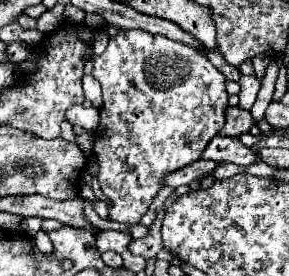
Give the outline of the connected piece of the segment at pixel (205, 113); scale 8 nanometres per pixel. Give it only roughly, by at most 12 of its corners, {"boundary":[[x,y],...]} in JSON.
{"boundary":[[143,29],[93,59],[109,219],[135,225],[163,175],[223,127],[225,77]]}

